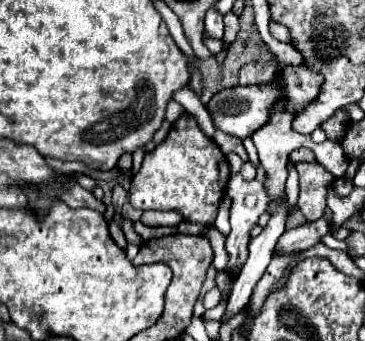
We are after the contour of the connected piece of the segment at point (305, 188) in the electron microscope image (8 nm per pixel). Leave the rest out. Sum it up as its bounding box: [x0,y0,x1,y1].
[295,161,333,221]

